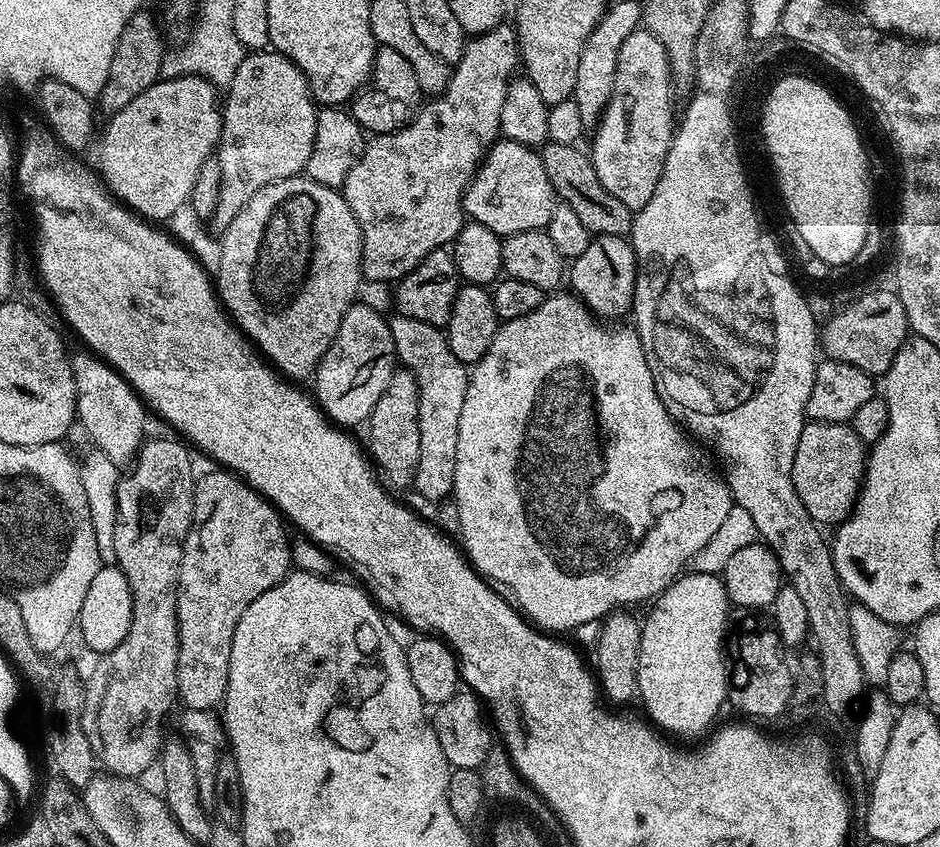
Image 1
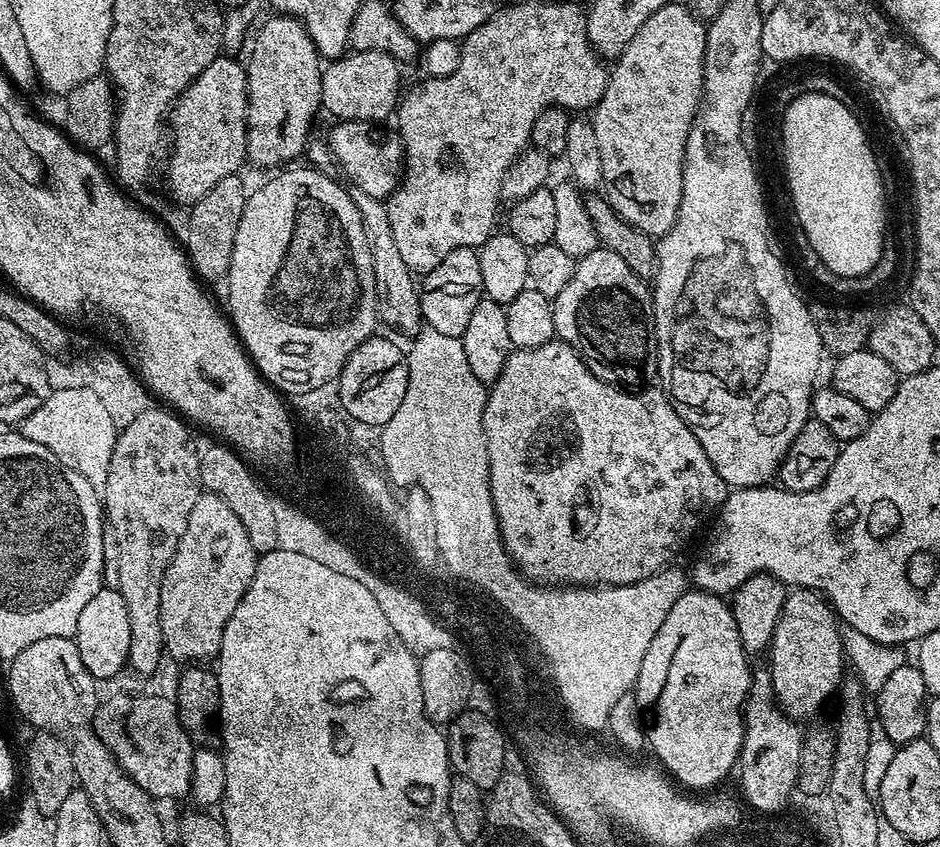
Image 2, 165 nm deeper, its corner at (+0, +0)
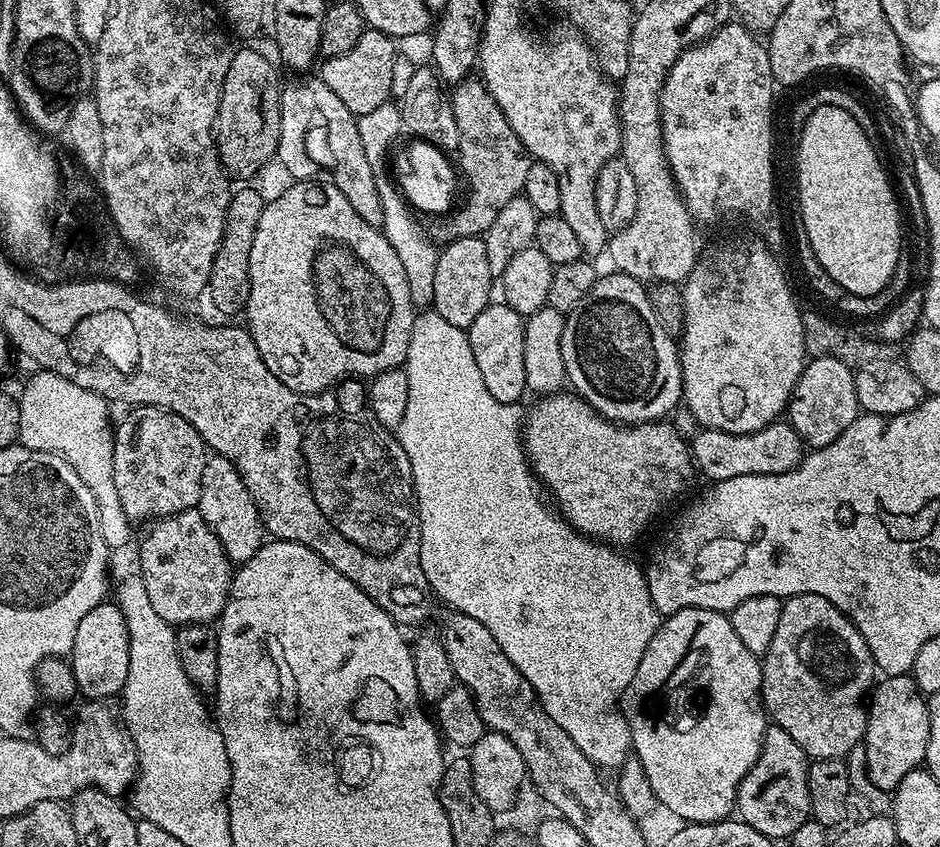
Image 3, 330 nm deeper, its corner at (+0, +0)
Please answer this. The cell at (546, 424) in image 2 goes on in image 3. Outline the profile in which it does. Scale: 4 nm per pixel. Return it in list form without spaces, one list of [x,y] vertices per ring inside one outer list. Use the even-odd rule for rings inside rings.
[[[568,390],[553,392],[535,402],[537,404],[526,412],[526,423],[522,428],[522,443],[528,462],[536,479],[547,491],[548,488],[552,491],[551,499],[558,505],[560,515],[591,540],[609,546],[634,543],[647,530],[648,523],[671,500],[683,494],[688,479],[694,476],[689,441],[671,423],[614,424]]]

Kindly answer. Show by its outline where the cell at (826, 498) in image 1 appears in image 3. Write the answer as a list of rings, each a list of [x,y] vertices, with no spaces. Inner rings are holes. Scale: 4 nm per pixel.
[[[777,422],[746,434],[724,432],[721,428],[704,428],[691,437],[690,451],[695,471],[699,475],[701,472],[708,482],[715,482],[743,476],[786,474],[797,468],[804,459],[806,445],[791,424]]]

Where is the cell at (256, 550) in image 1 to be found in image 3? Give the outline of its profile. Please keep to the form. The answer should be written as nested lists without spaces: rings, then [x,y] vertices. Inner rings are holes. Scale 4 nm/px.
[[[196,508],[165,516],[149,528],[152,529],[140,540],[138,574],[146,582],[155,612],[173,626],[215,621],[228,601],[234,565],[214,530],[210,530]]]

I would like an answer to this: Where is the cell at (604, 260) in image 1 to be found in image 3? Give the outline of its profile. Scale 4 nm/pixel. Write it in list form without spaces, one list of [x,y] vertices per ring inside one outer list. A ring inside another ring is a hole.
[[[612,270],[609,273],[609,276],[597,275],[586,298],[565,315],[562,362],[566,366],[567,383],[571,391],[599,416],[614,424],[627,426],[663,421],[667,412],[677,411],[684,394],[677,341],[669,332],[662,330],[662,322],[658,322],[658,314],[654,314],[654,306],[650,306],[647,287],[624,272]]]

